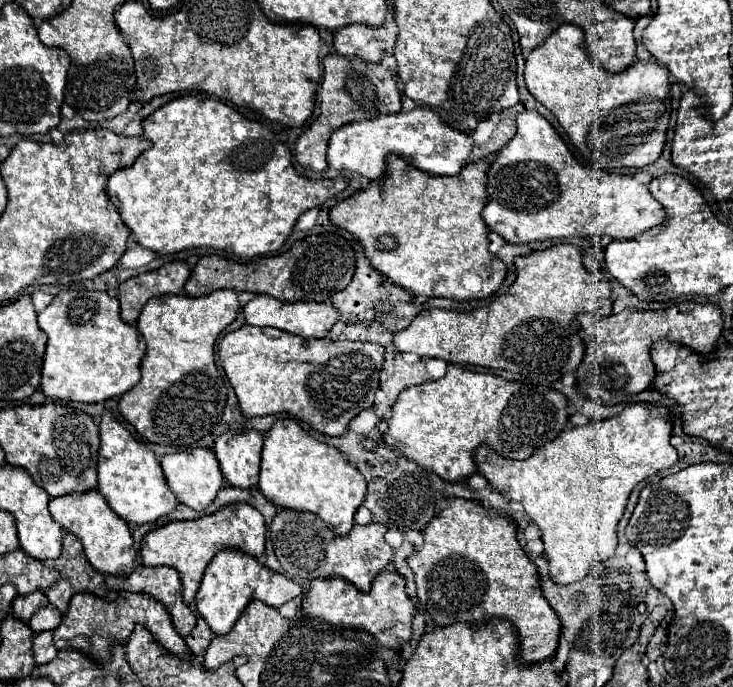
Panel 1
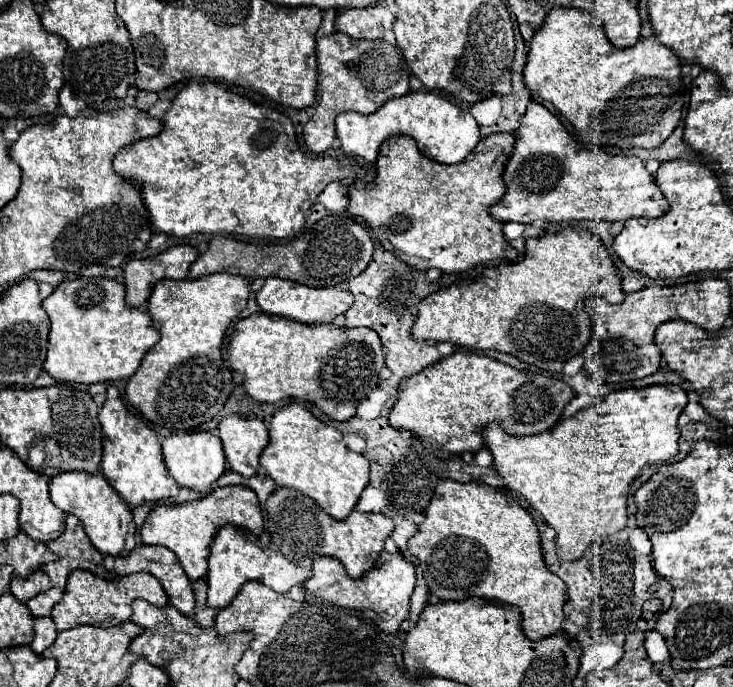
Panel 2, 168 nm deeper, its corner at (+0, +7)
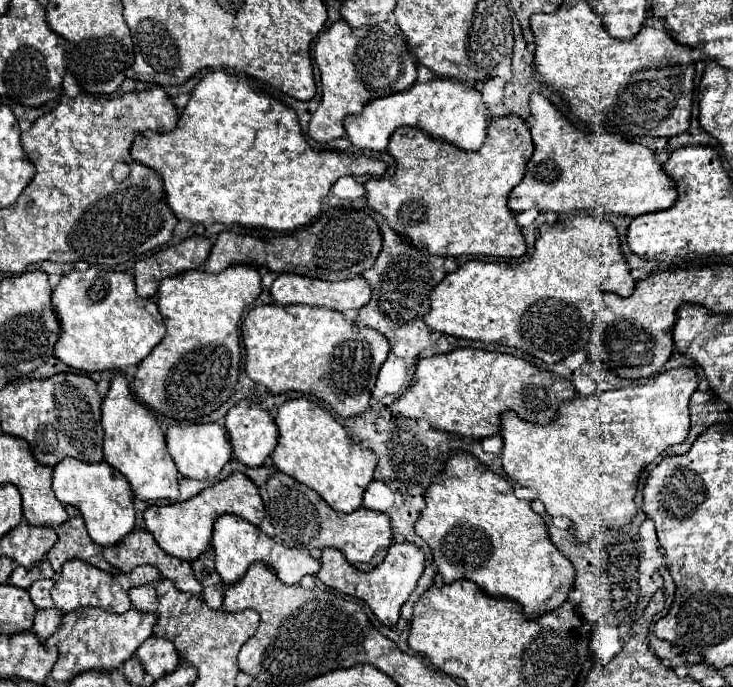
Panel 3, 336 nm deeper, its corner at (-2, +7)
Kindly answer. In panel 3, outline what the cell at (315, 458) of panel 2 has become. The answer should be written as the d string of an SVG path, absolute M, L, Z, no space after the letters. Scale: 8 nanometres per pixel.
M288 399L278 407L276 425L280 431L278 445L272 453L274 465L296 481L314 489L336 513L352 513L362 505L362 495L374 481L376 457L372 449L358 445L348 431L316 401Z

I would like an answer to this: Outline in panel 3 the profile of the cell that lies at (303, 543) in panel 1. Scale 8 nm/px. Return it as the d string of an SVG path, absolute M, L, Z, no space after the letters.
M284 473L272 475L266 483L266 489L270 497L268 513L274 521L276 535L284 545L304 547L304 551L336 547L354 567L362 571L370 571L384 561L388 547L392 545L392 527L386 513L374 513L366 507L360 507L350 515L340 515L316 491Z

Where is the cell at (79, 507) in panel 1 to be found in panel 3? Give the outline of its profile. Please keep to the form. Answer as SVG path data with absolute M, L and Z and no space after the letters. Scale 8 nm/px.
M62 459L54 467L54 493L64 505L76 507L86 523L86 529L94 543L108 547L122 541L126 533L134 529L134 495L130 483L108 463L80 463L74 459Z

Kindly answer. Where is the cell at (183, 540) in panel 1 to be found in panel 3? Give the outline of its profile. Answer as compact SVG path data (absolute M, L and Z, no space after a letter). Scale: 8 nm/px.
M240 471L228 475L226 479L214 483L212 487L200 491L198 495L194 495L186 501L162 505L162 507L160 505L148 507L144 511L144 521L146 521L146 529L154 535L156 543L166 553L170 553L178 559L184 559L184 561L194 561L210 545L212 525L224 513L238 515L238 517L242 517L254 525L260 525L264 515L266 515L258 487Z

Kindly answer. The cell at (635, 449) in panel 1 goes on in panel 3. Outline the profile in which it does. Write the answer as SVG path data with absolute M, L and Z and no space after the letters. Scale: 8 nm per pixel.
M676 367L660 373L642 385L628 385L616 391L592 393L590 397L576 397L564 401L554 421L546 425L534 425L520 419L514 411L500 415L500 435L504 439L502 469L514 481L538 491L538 499L544 503L548 515L568 517L574 525L578 541L588 541L594 533L604 529L620 529L636 515L636 483L642 469L654 461L670 445L684 443L690 431L690 395L698 389L698 375L692 367Z

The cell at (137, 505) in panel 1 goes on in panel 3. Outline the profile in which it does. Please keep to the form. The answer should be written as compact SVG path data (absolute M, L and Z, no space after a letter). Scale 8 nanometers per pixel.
M120 373L114 375L110 391L102 401L102 427L104 459L122 475L126 475L138 499L158 501L178 497L178 469L166 449L166 439L160 423L148 407L134 399L126 377Z

